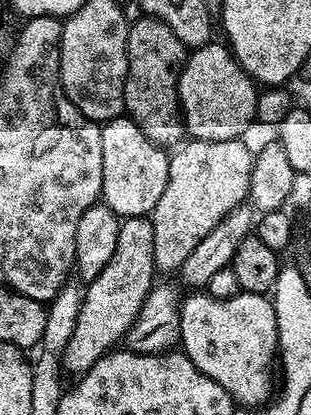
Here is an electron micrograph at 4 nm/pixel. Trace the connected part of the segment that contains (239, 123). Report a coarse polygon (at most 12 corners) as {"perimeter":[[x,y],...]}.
{"perimeter":[[224,43],[187,54],[189,138],[243,138],[258,89]]}

